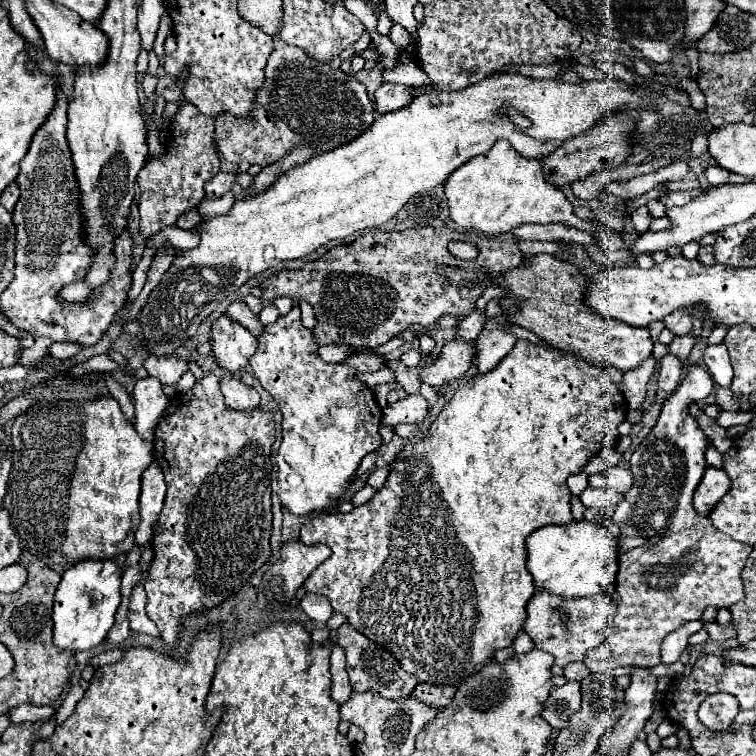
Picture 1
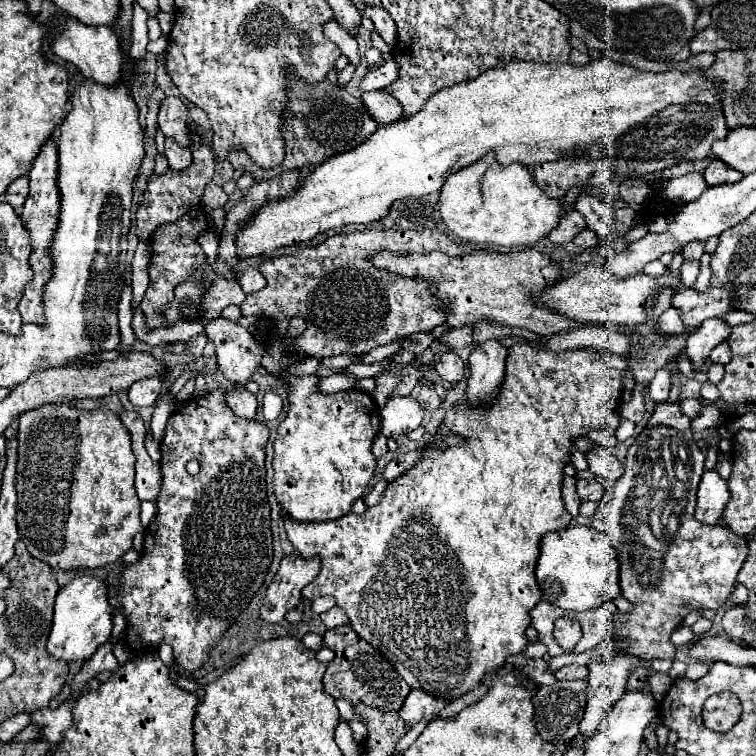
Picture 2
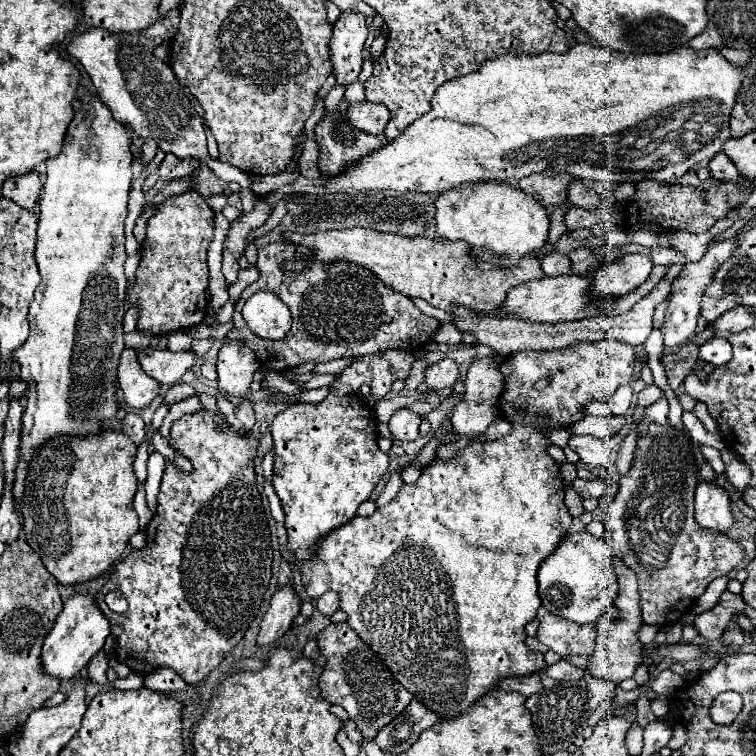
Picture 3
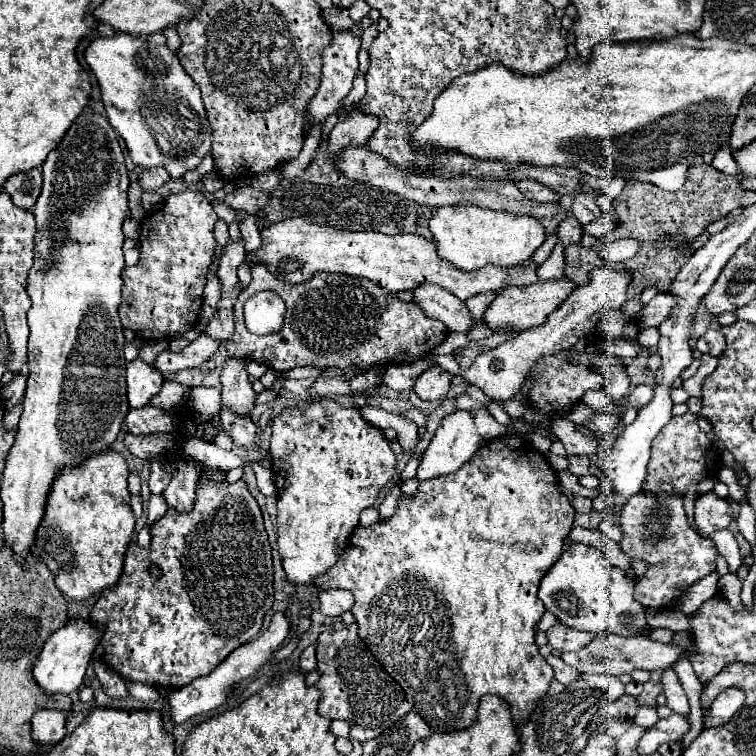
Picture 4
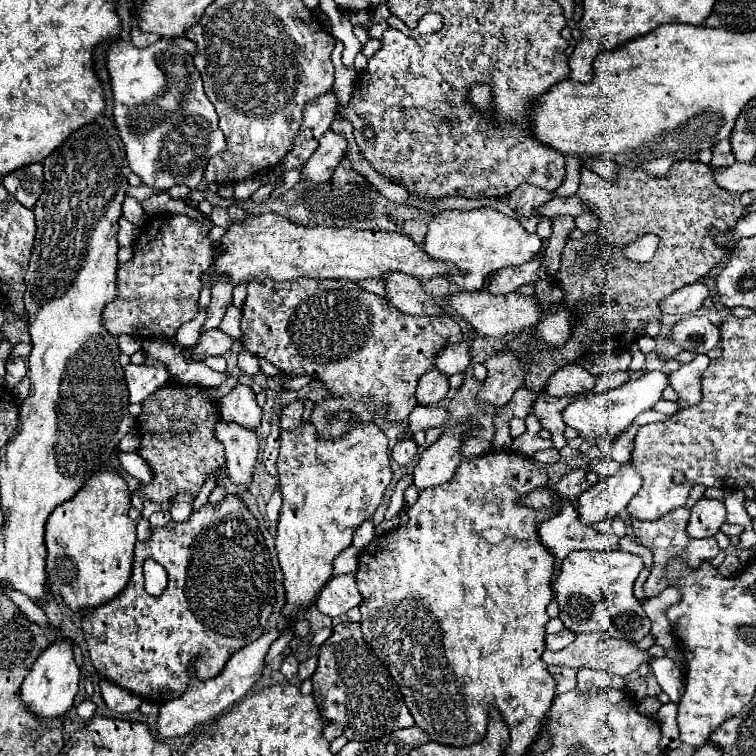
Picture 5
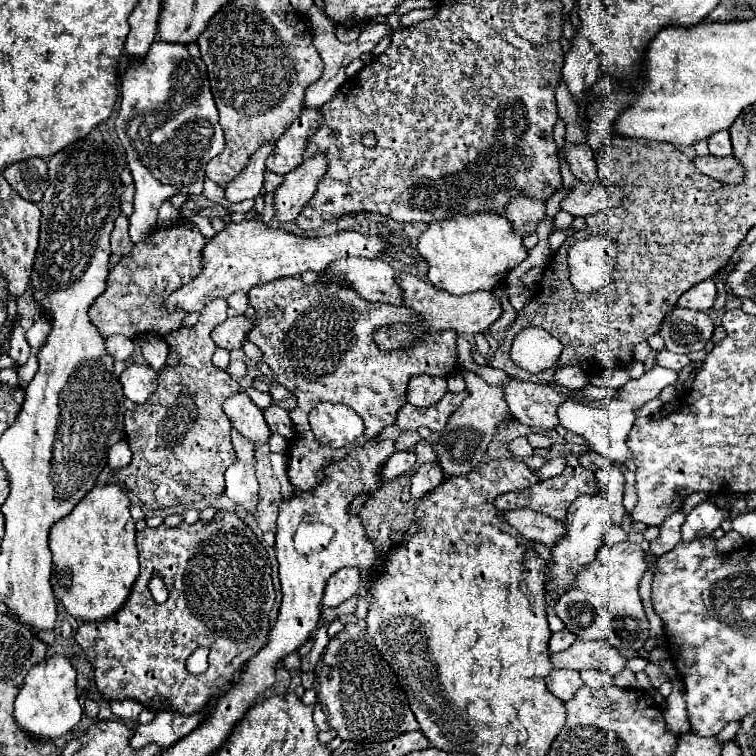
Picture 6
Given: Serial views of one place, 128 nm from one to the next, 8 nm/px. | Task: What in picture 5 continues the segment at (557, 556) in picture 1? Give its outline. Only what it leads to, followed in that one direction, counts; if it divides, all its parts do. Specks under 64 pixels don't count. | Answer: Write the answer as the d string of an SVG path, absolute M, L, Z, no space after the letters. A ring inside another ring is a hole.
M572 552L560 566L560 576L552 582L554 600L558 602L560 620L574 634L608 632L612 638L640 642L650 632L650 620L634 598L634 582L644 568L640 556L612 552Z

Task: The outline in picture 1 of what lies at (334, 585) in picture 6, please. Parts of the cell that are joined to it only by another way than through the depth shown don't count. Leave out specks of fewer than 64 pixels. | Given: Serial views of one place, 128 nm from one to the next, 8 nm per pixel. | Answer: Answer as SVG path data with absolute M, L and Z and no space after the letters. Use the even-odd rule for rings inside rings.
M308 592L300 600L300 606L312 620L318 620L318 622L328 622L330 616L332 616L332 606L320 594L310 594Z

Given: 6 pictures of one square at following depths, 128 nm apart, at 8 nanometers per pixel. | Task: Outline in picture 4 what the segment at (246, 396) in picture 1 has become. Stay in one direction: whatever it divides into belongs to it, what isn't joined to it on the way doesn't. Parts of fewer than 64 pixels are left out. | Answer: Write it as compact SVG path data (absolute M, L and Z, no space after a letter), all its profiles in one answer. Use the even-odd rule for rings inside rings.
M222 406L222 426L232 436L234 444L242 444L246 450L258 450L254 442L256 426L250 416L240 416L236 412L230 412L228 406Z

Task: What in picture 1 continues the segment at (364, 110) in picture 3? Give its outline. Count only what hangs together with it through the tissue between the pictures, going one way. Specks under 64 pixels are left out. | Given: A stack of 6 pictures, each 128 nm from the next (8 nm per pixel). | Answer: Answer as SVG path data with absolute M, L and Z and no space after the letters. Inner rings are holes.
M382 84L376 94L376 110L380 114L386 112L394 112L404 108L414 96L412 96L412 88L410 86L402 86L402 84Z

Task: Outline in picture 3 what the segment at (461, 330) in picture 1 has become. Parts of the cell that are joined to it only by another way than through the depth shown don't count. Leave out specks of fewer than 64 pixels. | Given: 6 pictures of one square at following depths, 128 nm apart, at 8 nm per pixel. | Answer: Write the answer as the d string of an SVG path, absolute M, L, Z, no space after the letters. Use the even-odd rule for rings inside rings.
M444 324L438 328L438 332L432 336L434 342L438 344L460 344L462 342L462 332L454 324Z

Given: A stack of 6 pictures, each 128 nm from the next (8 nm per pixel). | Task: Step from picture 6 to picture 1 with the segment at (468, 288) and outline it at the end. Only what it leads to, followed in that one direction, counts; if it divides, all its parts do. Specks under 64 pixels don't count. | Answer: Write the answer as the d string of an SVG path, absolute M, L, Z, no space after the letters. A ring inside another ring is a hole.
M496 140L486 154L472 158L452 172L446 180L446 196L450 218L458 224L458 228L474 230L484 236L500 236L522 224L558 222L590 234L596 234L600 228L600 222L576 218L564 192L544 178L542 160L520 156L508 140Z

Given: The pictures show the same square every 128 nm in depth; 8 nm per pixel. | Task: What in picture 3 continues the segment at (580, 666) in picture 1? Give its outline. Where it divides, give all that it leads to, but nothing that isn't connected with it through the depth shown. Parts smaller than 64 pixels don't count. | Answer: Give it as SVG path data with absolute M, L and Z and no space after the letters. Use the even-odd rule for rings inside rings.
M560 660L560 662L552 664L552 666L546 670L546 674L548 674L550 678L554 678L554 680L574 680L574 678L582 678L582 676L584 676L584 670L572 666L572 664L566 662L566 660Z

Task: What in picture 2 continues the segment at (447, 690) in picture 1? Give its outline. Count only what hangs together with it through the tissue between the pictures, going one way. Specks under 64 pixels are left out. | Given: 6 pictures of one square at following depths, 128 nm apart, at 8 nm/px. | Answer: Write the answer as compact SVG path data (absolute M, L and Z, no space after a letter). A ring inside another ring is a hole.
M414 688L408 698L404 700L404 706L400 710L400 716L404 718L404 722L408 722L410 726L420 722L422 718L430 718L434 714L438 714L444 706L448 704L448 700L444 698L436 698L428 692L424 692L422 688Z

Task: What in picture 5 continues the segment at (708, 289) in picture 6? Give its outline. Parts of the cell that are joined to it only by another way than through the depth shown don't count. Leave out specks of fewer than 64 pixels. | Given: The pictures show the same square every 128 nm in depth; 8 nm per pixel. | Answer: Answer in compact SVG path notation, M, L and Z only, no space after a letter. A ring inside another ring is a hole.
M694 282L694 284L688 284L688 286L672 292L670 296L666 296L660 302L660 310L664 314L692 314L702 306L702 302L708 296L710 296L708 286L702 282Z

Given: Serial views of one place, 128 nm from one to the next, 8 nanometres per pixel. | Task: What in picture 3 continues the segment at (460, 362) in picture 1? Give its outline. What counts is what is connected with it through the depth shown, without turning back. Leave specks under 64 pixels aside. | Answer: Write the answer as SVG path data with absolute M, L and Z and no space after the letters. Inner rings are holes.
M444 358L426 370L426 384L432 390L452 388L456 382L458 382L458 364L450 358Z

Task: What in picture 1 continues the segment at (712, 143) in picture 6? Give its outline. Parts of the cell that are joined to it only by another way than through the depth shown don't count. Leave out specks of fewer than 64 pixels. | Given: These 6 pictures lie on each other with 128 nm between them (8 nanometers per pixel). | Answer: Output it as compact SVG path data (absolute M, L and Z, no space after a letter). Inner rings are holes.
M710 166L706 170L706 178L712 186L720 186L720 184L746 184L748 178L740 176L740 174L734 174L734 172L728 172L720 166Z

